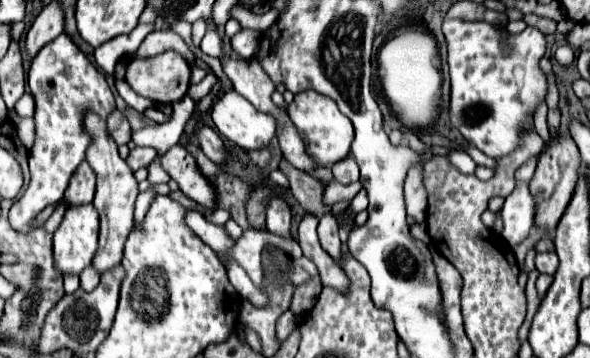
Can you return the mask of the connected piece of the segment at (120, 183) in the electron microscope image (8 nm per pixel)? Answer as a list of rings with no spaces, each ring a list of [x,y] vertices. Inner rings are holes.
[[[86,113],[86,129],[94,133],[94,145],[88,149],[90,167],[94,169],[98,183],[96,183],[96,197],[94,207],[100,213],[100,247],[94,255],[94,267],[104,273],[106,269],[118,265],[122,261],[122,249],[124,243],[134,229],[134,201],[138,197],[138,181],[134,179],[134,171],[128,167],[128,163],[118,155],[118,145],[110,137],[106,129],[106,121],[98,121],[96,113]]]

